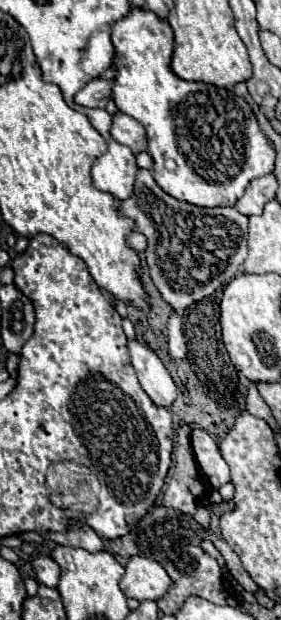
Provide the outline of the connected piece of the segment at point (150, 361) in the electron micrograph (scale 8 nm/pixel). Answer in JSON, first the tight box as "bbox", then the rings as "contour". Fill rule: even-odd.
{"bbox":[128,341,178,409],"contour":[[[130,341],[128,351],[130,351],[132,367],[136,369],[142,389],[148,393],[154,405],[168,409],[174,403],[178,391],[164,363],[158,359],[158,355],[150,347],[146,347],[140,341]]]}

